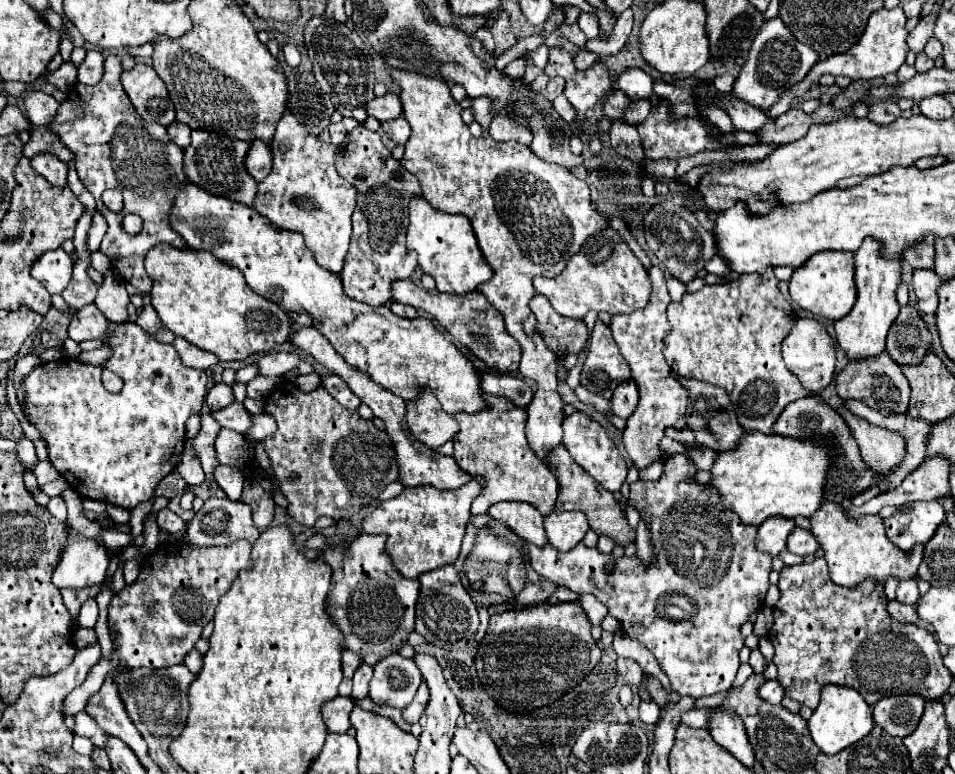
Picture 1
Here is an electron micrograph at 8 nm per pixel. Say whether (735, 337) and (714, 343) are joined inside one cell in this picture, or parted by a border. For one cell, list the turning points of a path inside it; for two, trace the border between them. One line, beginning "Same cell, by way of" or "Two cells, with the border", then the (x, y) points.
Same cell, by way of (722, 336)

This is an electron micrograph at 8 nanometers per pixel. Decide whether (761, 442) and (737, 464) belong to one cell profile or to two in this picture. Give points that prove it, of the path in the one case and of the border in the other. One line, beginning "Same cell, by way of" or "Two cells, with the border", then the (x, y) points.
Same cell, by way of (747, 452)

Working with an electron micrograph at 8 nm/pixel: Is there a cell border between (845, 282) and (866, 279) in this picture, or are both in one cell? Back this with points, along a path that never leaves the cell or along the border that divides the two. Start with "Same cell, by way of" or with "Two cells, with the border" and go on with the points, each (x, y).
Two cells, with the border (832, 324), (848, 315), (856, 303), (857, 286), (855, 283), (854, 252)

